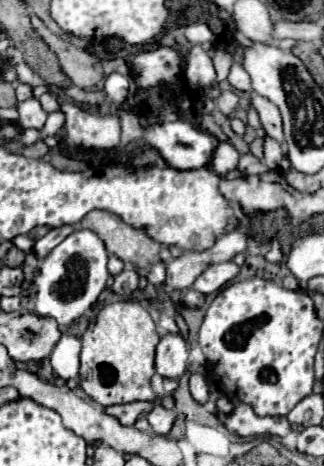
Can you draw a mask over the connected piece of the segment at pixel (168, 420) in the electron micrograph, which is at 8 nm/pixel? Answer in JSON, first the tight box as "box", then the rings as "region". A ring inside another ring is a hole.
{"box":[144,404,176,434],"region":[[[154,404],[152,410],[144,416],[150,424],[150,430],[154,434],[168,434],[170,428],[174,426],[174,420],[176,420],[176,414],[168,408],[164,408],[162,404]]]}

